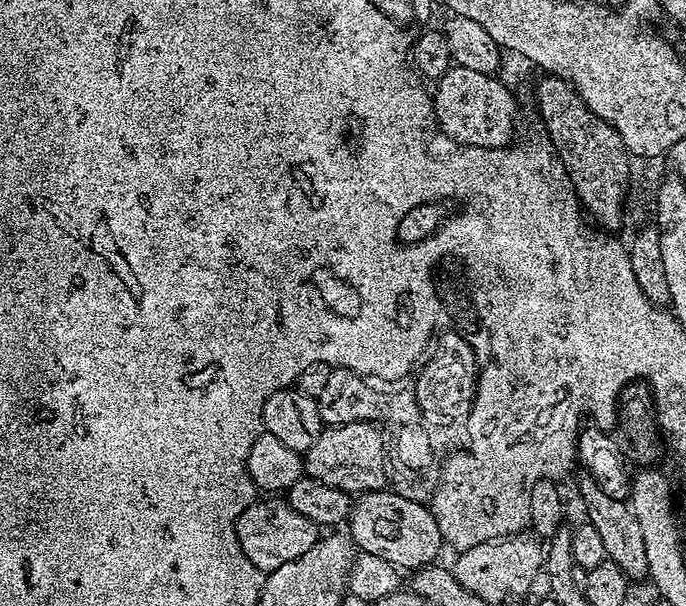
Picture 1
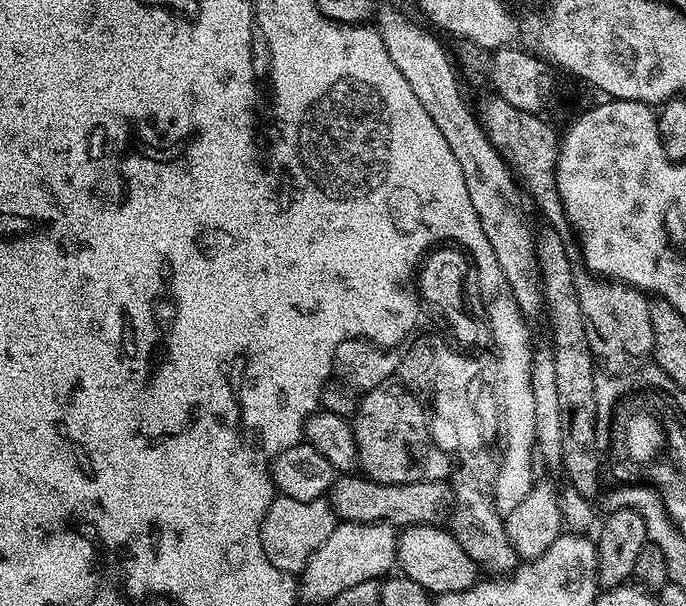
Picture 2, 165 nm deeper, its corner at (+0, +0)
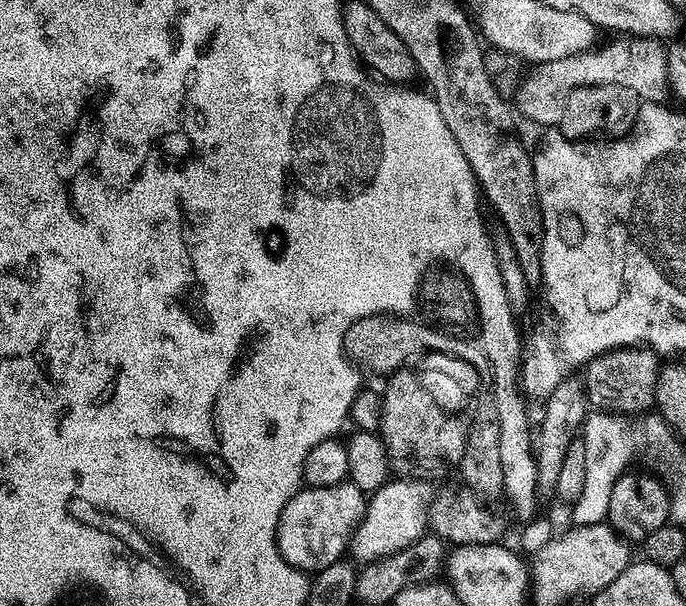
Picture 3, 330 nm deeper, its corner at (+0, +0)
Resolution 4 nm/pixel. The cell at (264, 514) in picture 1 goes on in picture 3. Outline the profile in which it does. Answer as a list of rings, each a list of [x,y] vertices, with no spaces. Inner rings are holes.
[[[349,479],[334,486],[301,487],[300,491],[294,494],[294,498],[290,498],[290,502],[286,502],[286,506],[278,518],[276,541],[282,558],[286,558],[286,562],[291,568],[296,568],[305,574],[315,574],[326,570],[326,566],[330,566],[330,562],[338,562],[349,551],[352,536],[358,530],[366,509],[368,509],[366,494],[362,490],[358,490],[358,486]]]

